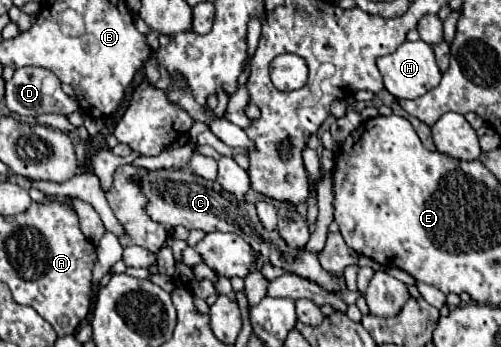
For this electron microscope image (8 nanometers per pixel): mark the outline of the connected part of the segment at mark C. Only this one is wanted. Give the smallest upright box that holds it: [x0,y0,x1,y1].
[142,169,346,293]

